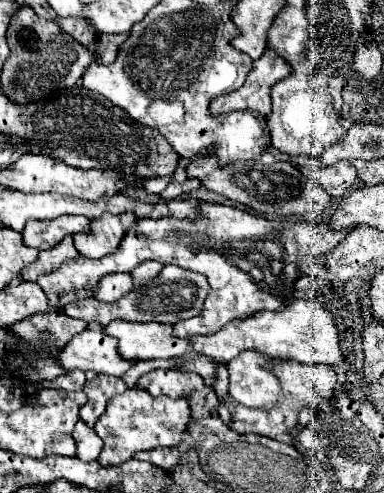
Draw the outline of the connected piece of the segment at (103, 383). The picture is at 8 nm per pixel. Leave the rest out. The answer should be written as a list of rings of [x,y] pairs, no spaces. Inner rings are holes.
[[[104,374],[96,375],[92,381],[86,381],[84,393],[88,395],[88,403],[80,409],[80,419],[94,429],[98,421],[98,413],[104,413],[108,399],[117,394],[116,383],[119,378]]]

